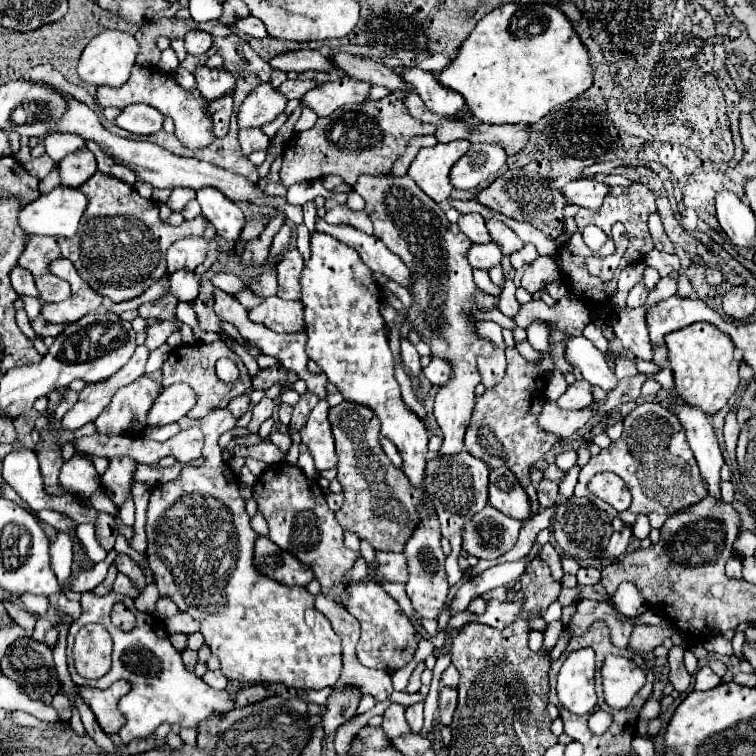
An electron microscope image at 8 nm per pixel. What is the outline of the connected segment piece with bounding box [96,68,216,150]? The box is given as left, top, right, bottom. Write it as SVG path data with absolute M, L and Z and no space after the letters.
M132 68L132 74L128 78L126 84L122 84L120 88L108 88L108 86L100 86L96 92L96 100L102 108L106 106L116 106L116 108L126 108L128 104L150 104L154 108L158 108L164 116L170 116L174 120L176 126L176 138L180 138L182 146L186 148L206 148L210 146L216 138L214 132L210 130L210 112L206 110L208 102L206 98L202 98L202 94L198 94L198 90L186 90L182 88L172 74L164 74L160 70L152 70L152 68Z

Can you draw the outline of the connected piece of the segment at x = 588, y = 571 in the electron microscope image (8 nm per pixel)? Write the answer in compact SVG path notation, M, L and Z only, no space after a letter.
M580 568L580 572L576 574L578 584L586 586L586 584L598 584L600 582L600 570L596 568Z

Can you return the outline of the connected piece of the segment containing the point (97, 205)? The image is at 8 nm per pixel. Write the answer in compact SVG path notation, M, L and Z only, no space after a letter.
M96 172L79 190L90 200L80 220L82 242L80 236L58 238L62 258L72 260L78 274L98 294L110 298L112 302L140 296L146 288L150 288L158 278L164 276L164 256L168 248L180 238L202 236L206 228L206 220L202 216L196 216L194 220L184 220L180 226L164 224L158 216L158 204L154 200L142 198L130 184L104 172Z

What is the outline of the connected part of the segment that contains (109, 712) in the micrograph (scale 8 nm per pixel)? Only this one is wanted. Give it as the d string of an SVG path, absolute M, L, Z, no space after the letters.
M114 682L106 690L88 688L88 686L78 688L82 698L94 710L94 714L96 714L96 718L98 718L98 722L106 734L118 734L118 730L126 724L126 718L118 710L118 700L124 694L128 694L128 690L130 690L128 682Z

